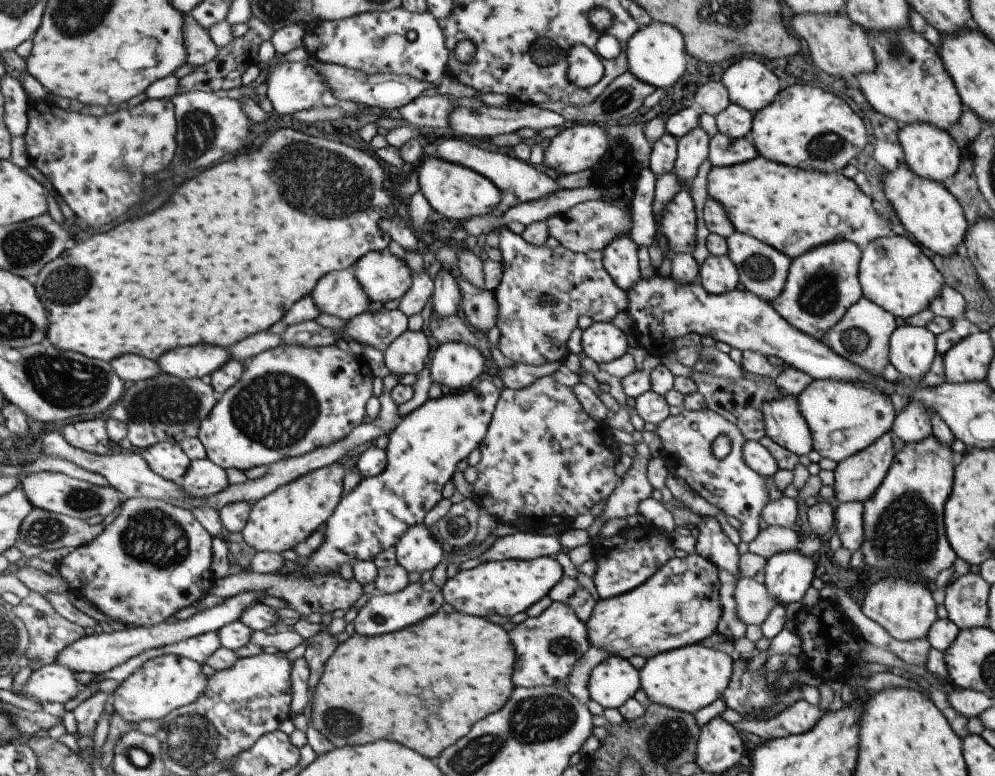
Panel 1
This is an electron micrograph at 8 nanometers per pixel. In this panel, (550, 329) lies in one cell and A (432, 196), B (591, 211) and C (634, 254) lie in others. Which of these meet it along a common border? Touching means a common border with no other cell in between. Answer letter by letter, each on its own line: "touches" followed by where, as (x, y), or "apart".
A: touches (475, 216)
B: touches (577, 251)
C: touches (608, 275)

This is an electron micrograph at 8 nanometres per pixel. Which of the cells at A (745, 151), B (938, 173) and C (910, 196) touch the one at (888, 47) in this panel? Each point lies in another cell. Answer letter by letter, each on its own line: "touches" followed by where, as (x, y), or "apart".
A: apart
B: touches (925, 123)
C: apart

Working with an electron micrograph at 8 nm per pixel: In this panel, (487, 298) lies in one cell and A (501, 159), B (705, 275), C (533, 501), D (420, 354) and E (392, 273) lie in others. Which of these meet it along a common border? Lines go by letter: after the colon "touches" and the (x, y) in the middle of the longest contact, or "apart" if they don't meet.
A: apart
B: apart
C: apart
D: apart
E: apart

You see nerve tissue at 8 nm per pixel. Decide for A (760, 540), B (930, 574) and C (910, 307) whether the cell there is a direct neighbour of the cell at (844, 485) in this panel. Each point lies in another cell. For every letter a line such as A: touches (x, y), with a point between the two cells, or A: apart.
A: apart
B: touches (881, 481)
C: apart

